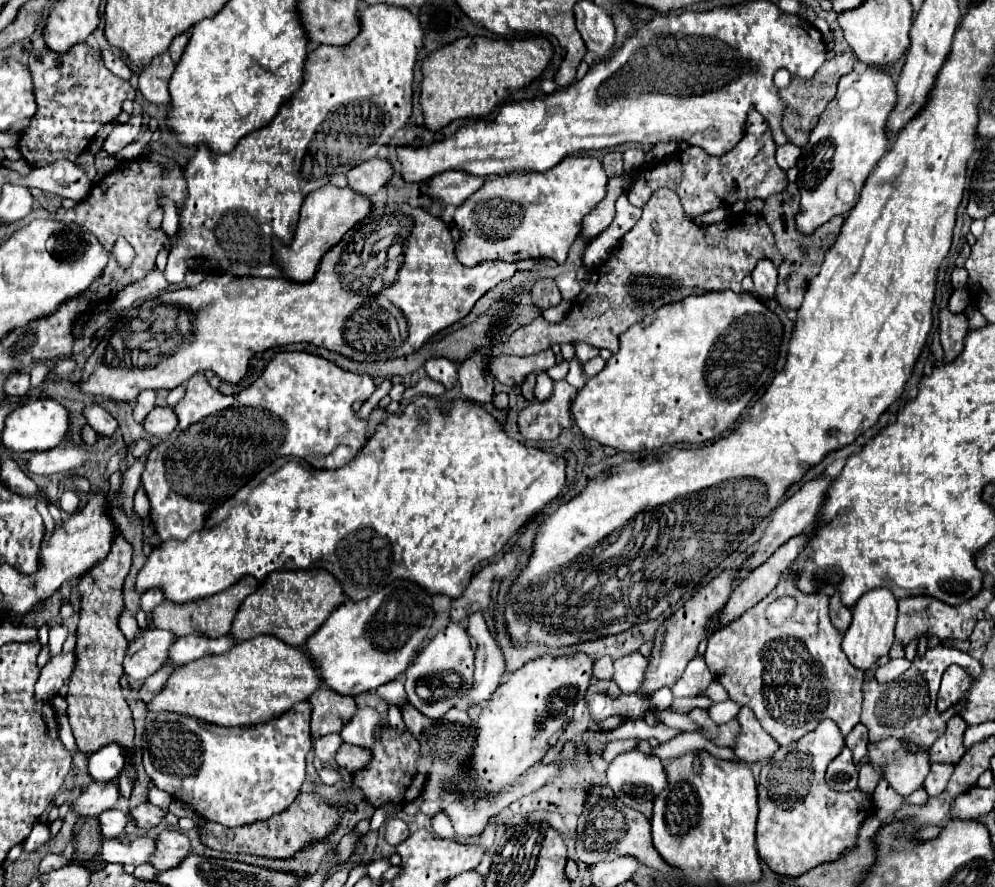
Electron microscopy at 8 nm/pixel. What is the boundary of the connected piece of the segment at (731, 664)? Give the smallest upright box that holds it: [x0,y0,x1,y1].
[704,576,862,746]

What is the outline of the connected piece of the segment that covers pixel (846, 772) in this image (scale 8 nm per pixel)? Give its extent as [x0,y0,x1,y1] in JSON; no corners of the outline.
[826,746,858,792]

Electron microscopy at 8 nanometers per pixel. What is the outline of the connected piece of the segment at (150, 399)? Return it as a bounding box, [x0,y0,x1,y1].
[134,390,156,422]

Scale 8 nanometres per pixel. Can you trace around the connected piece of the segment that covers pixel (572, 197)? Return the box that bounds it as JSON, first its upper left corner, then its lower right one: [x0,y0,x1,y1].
[454,156,608,266]

